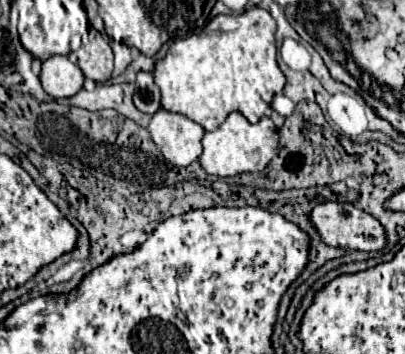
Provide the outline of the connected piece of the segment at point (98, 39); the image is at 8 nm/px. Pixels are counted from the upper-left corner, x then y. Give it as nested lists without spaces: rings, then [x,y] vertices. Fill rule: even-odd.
[[[90,28],[88,44],[82,46],[76,52],[76,56],[78,56],[78,66],[86,78],[94,82],[106,82],[112,76],[112,66],[114,66],[112,48],[94,28]]]

